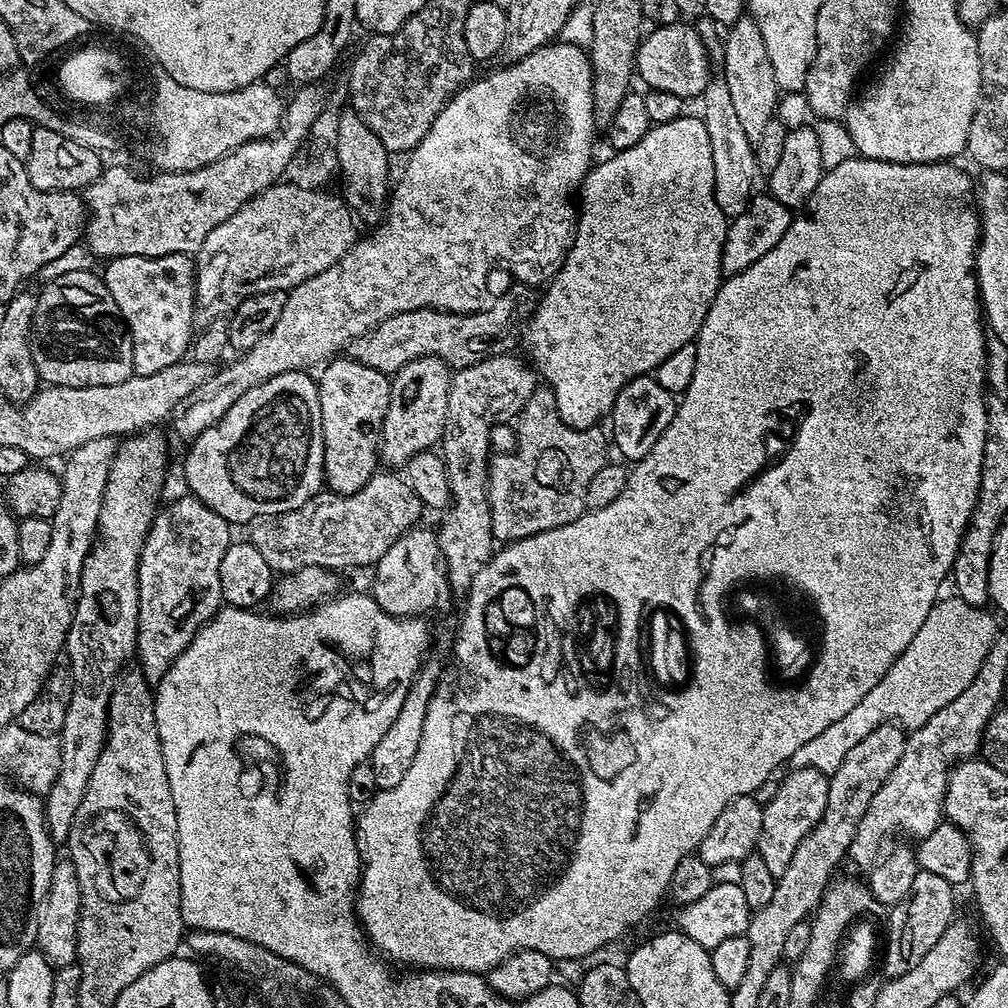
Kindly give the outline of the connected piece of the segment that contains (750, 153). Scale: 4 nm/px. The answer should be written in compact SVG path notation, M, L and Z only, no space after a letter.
M722 80L710 83L700 98L700 103L704 106L702 119L710 136L710 150L713 155L715 202L724 216L740 216L748 209L755 191L754 180L758 178L753 141L746 138L742 122L738 120L735 107L731 105L730 90L726 89Z

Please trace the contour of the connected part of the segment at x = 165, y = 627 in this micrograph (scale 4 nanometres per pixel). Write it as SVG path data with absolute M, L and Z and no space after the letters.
M191 494L183 495L184 496L178 497L173 504L168 504L165 508L163 505L163 507L157 511L156 517L152 520L151 528L144 540L142 554L139 558L139 618L136 623L135 653L136 658L140 660L140 664L138 664L139 669L144 673L148 683L153 686L159 685L160 680L169 672L177 658L188 648L188 645L196 637L201 628L219 613L223 603L221 598L221 562L225 550L227 550L232 543L232 537L230 537L232 526L227 520L223 520L221 516L214 514L214 510L210 510L210 506L206 506L198 497Z

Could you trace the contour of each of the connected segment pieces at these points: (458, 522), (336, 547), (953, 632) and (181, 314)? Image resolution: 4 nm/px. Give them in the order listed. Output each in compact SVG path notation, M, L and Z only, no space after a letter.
M516 354L489 356L487 360L480 360L477 364L452 372L442 437L442 459L448 468L452 498L443 513L444 521L438 527L438 535L447 583L453 589L467 590L476 573L482 571L494 555L488 505L491 428L496 424L515 421L538 387L536 369L531 363L521 360Z
M384 470L349 496L321 490L294 510L255 521L250 542L276 574L303 568L345 570L375 566L399 536L421 523L420 510L420 498L407 479Z
M959 598L944 599L937 599L930 614L926 614L926 622L922 622L922 630L914 634L910 646L892 663L878 686L874 686L870 694L860 696L858 706L854 706L850 714L842 714L838 722L826 726L826 730L810 738L806 746L798 746L790 761L792 768L813 768L831 774L842 766L842 758L846 758L870 730L891 723L905 730L921 728L946 702L954 702L954 698L974 682L974 674L978 674L996 640L998 624L992 621L991 611L970 606Z
M187 255L183 256L117 256L107 261L108 269L102 272L102 279L108 285L110 294L118 306L124 322L128 326L128 332L132 336L132 371L135 375L158 374L158 370L166 370L166 366L179 364L189 355L190 345L194 339L194 327L192 328L192 316L194 320L194 305L196 302L196 269L193 261Z

